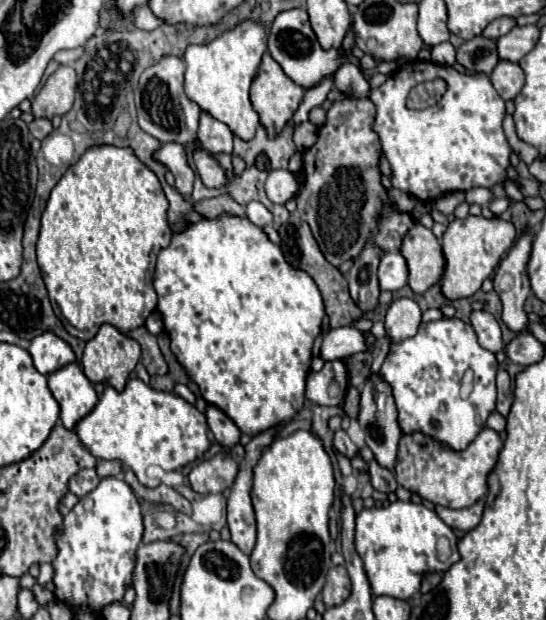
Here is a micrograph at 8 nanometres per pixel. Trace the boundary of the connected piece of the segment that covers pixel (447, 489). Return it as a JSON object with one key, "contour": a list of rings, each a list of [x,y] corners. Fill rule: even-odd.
{"contour":[[[484,427],[476,435],[474,443],[470,443],[464,451],[458,453],[420,431],[402,433],[396,467],[394,467],[396,481],[404,489],[418,493],[422,499],[428,499],[434,505],[444,505],[452,509],[470,507],[482,495],[486,495],[486,475],[494,467],[500,447],[502,447],[502,439],[490,427]]]}

